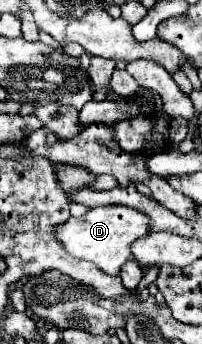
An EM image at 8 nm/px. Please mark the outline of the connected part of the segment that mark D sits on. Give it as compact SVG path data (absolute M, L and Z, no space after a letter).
M123 205L93 207L83 217L69 217L69 221L55 227L55 237L69 255L73 255L75 259L91 261L103 273L113 277L119 277L121 265L127 259L131 259L131 249L129 249L131 241L143 237L143 233L149 233L149 219L143 213Z

